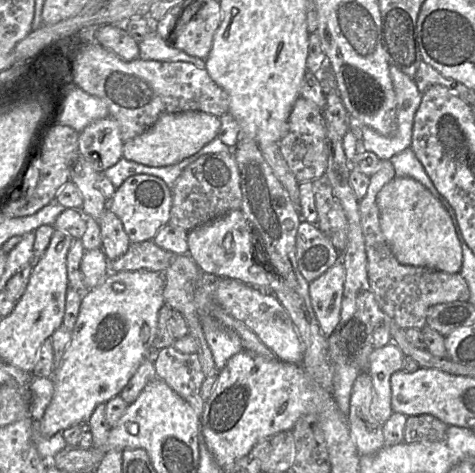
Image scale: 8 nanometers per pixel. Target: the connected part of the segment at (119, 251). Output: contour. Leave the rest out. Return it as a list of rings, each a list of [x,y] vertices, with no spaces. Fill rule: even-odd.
[[[106,209],[99,219],[101,231],[101,249],[108,261],[123,256],[130,247],[130,240],[121,220],[110,210]]]

